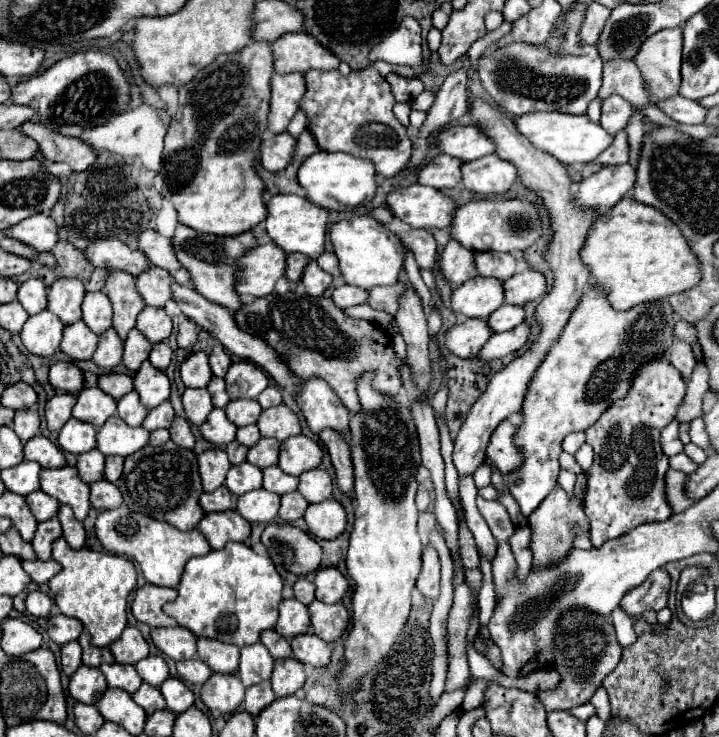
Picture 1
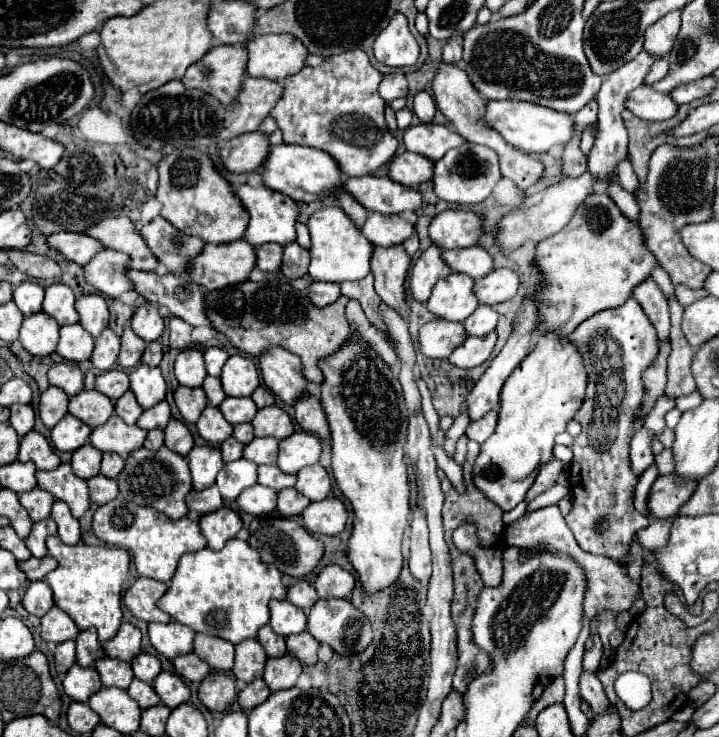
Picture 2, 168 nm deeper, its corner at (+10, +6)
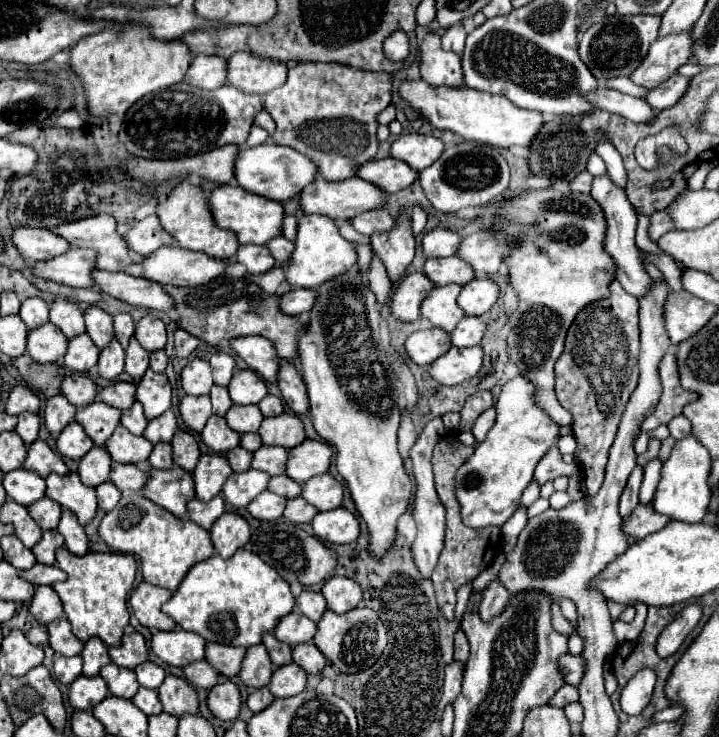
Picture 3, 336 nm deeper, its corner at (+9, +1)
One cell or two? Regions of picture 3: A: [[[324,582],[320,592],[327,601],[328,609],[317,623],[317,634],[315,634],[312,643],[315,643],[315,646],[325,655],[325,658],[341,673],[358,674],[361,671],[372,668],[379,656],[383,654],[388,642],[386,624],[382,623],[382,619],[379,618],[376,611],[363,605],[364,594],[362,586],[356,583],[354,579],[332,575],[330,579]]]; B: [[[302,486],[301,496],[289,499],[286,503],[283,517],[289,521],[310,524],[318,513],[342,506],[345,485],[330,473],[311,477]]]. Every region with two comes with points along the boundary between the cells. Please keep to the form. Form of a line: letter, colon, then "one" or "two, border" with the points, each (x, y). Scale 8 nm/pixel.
A: two, border (362, 605), (341, 613), (328, 608)
B: two, border (300, 496), (310, 503), (320, 511)

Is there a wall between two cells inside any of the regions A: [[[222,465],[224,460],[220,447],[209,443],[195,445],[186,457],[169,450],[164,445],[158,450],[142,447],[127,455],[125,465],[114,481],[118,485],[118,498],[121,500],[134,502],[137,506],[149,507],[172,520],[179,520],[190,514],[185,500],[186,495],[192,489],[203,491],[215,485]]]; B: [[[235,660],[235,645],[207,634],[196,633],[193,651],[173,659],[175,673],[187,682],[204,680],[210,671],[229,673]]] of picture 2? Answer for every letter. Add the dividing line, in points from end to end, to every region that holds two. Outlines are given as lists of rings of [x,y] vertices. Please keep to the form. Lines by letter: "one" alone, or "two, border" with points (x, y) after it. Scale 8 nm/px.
A: two, border (186, 457), (191, 486), (193, 488)
B: two, border (193, 650), (203, 660), (211, 670)

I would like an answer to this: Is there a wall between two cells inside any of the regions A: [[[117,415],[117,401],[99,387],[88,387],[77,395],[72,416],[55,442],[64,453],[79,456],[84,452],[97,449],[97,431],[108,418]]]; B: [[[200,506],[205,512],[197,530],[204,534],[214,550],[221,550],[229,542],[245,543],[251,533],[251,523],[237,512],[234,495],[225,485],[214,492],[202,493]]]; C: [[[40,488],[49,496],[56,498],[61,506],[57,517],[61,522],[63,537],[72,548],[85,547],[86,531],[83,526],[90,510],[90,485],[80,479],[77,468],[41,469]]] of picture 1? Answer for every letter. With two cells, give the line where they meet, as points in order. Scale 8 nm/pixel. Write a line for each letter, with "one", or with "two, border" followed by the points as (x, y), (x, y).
A: two, border (73, 417), (86, 421), (96, 431)
B: two, border (234, 507), (219, 511), (205, 514)
C: two, border (61, 505), (67, 505), (73, 512), (73, 515), (82, 521)

